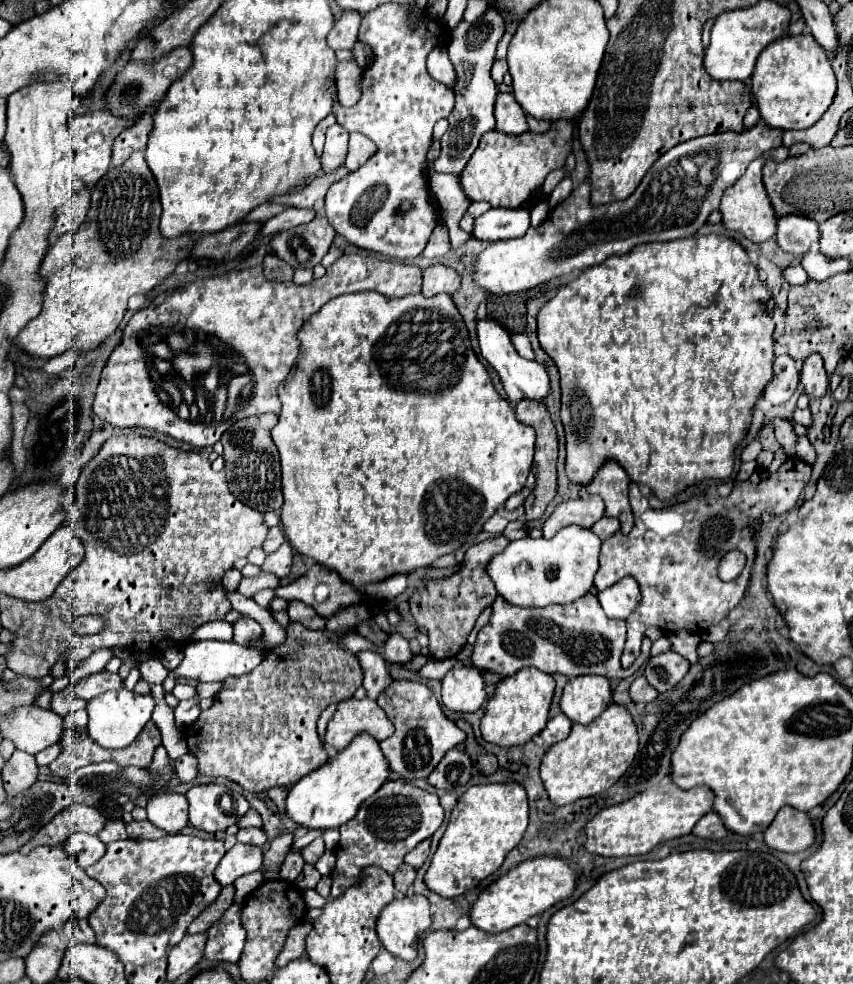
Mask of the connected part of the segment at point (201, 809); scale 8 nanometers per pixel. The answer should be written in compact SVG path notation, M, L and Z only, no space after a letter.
M194 785L186 797L190 803L190 825L208 833L226 831L250 809L244 795L226 785Z

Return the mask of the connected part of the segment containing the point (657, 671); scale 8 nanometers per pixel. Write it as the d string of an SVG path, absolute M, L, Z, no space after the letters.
M668 651L658 657L650 657L650 661L646 663L644 675L658 693L664 693L676 687L684 679L688 669L690 669L690 663L682 655Z

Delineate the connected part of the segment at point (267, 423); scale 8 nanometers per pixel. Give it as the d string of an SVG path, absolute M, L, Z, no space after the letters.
M266 413L248 419L240 419L234 423L224 435L224 471L228 479L228 487L236 499L244 505L264 513L264 511L280 511L282 507L282 489L280 489L280 459L278 449L270 437L272 427L278 423L278 415Z

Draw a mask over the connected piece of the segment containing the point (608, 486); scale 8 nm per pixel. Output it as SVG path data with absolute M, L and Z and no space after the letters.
M614 461L606 463L598 471L594 481L586 485L586 491L602 497L602 501L606 503L606 515L612 515L620 521L622 533L628 533L634 527L634 517L632 517L632 509L628 501L630 479L618 463Z

